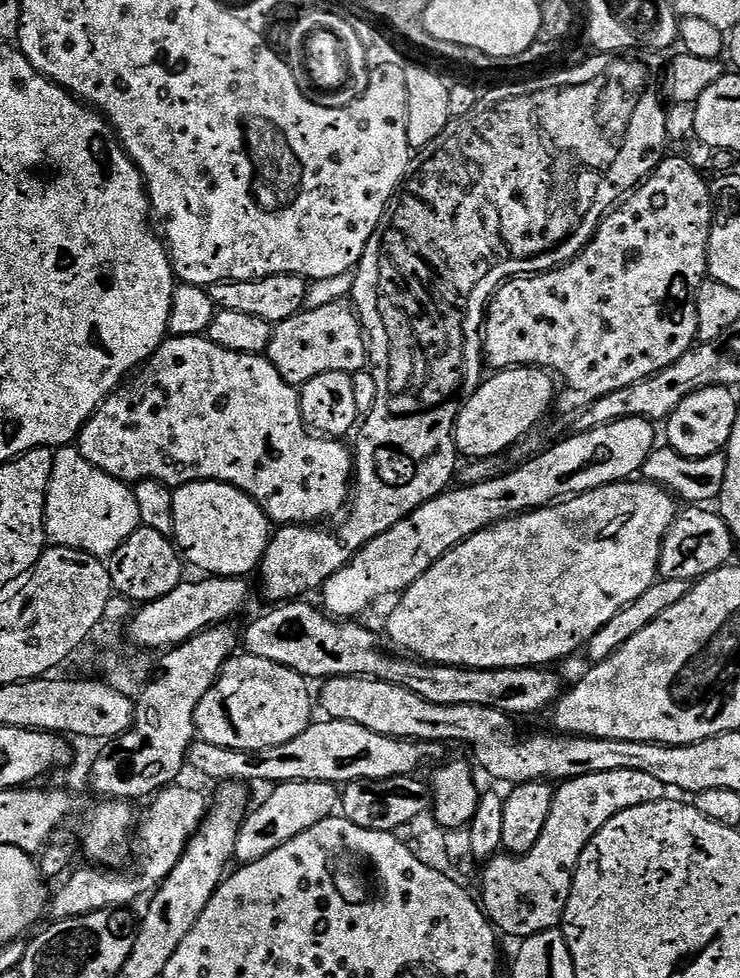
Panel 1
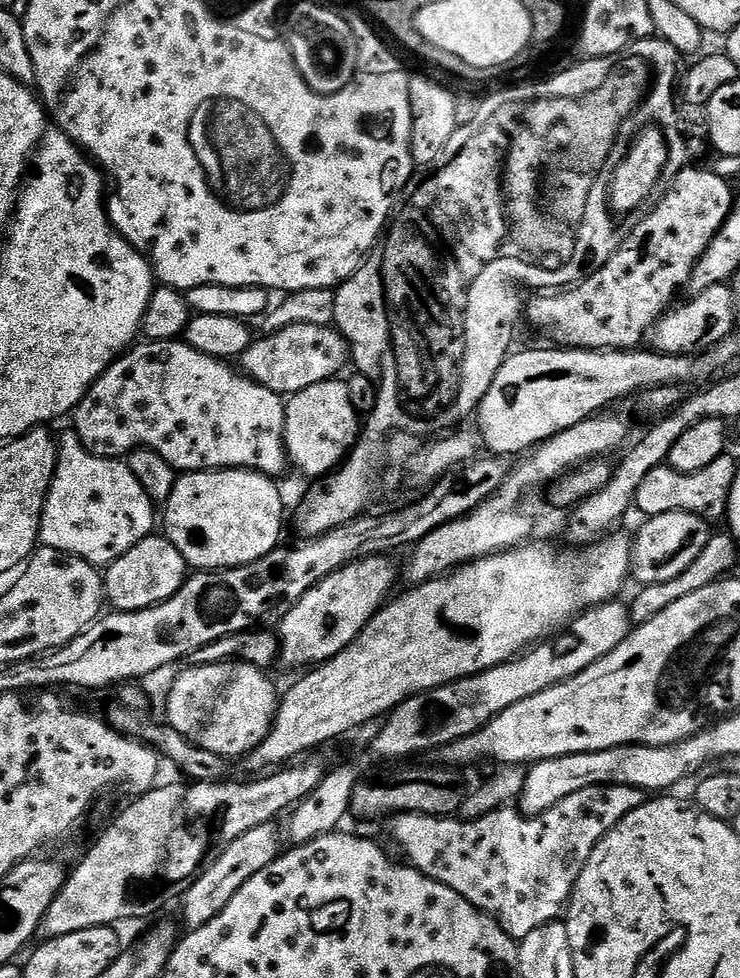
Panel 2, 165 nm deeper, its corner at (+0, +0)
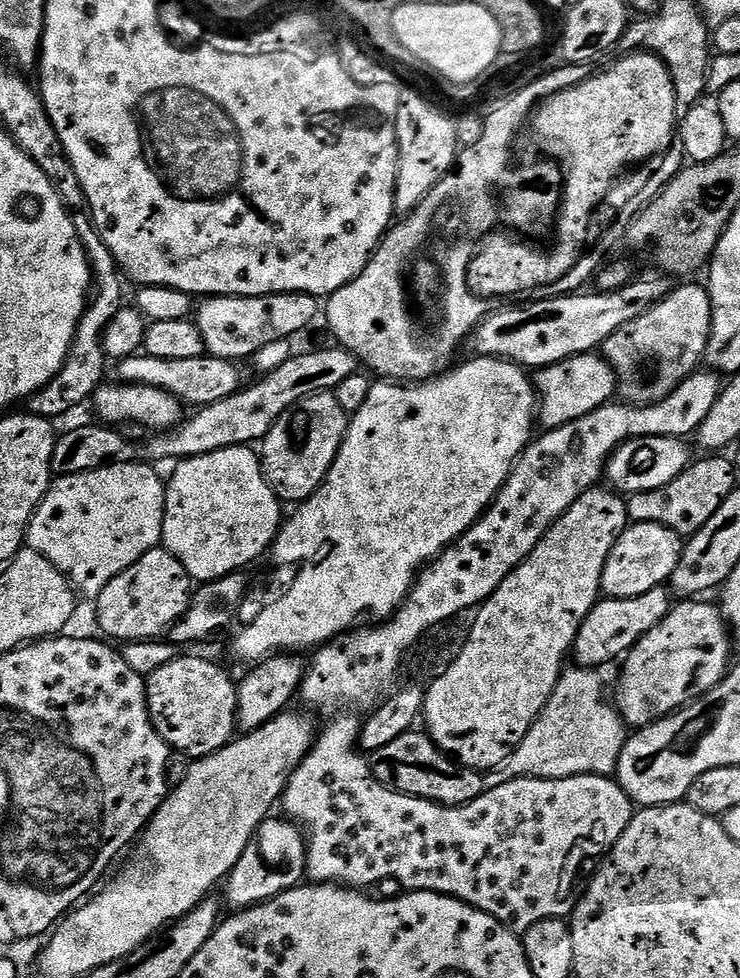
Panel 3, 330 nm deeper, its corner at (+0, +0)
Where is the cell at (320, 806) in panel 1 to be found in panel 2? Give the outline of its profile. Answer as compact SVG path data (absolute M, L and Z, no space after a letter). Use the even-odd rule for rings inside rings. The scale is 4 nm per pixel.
M270 823L254 826L254 830L246 830L246 834L227 844L219 853L220 857L212 865L209 863L187 885L188 893L184 896L184 920L188 923L189 929L201 928L206 922L210 922L210 918L219 914L226 902L230 902L230 898L234 898L234 894L238 894L238 890L242 890L242 886L246 886L250 878L254 878L254 874L258 874L258 870L270 866L270 862L274 862L276 857L281 855L282 832L276 827L275 823Z

